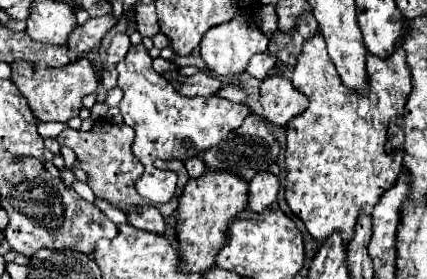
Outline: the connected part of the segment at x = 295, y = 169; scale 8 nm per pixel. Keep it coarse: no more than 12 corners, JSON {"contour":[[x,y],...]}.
{"contour":[[317,33],[291,83],[285,199],[317,247],[349,243],[403,171],[387,155],[401,41],[351,93]]}

